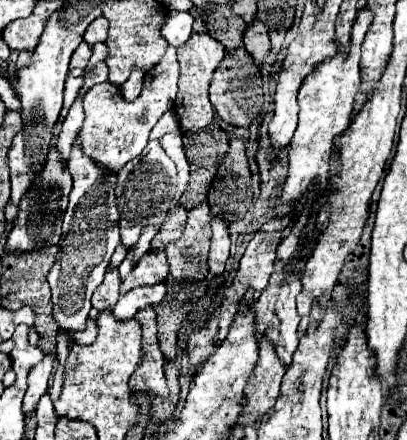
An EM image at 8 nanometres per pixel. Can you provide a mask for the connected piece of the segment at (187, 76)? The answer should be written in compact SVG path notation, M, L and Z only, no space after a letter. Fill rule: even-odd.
M198 31L192 33L190 41L182 49L178 49L180 81L178 81L178 95L174 101L174 113L180 121L182 131L202 129L212 123L214 109L208 101L208 85L210 85L210 77L214 75L214 69L218 69L224 55L226 55L226 49L218 41L214 41L208 33L198 33Z

